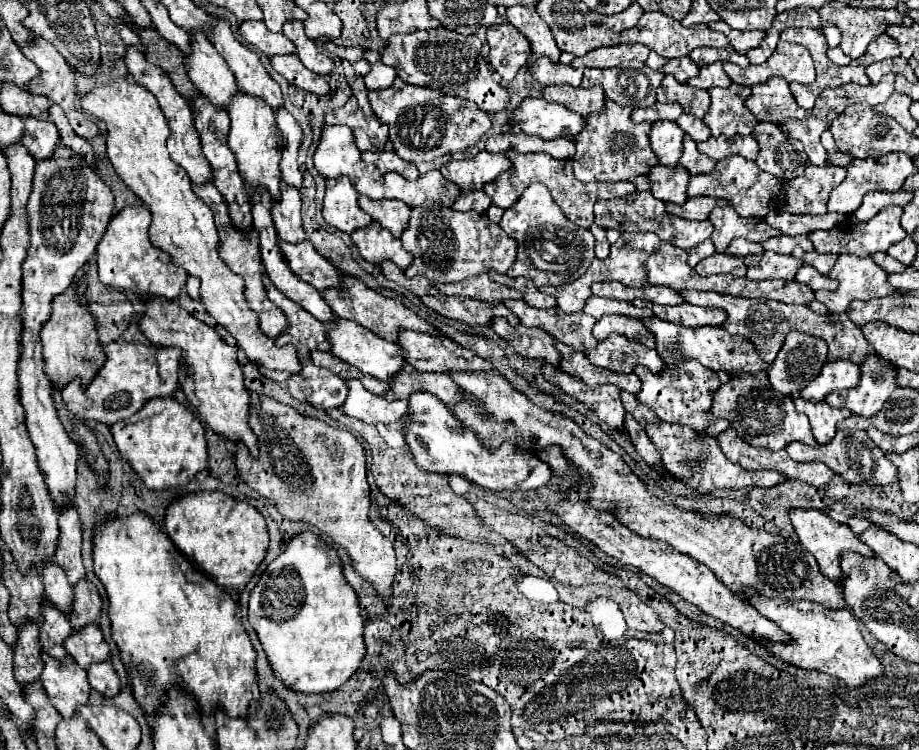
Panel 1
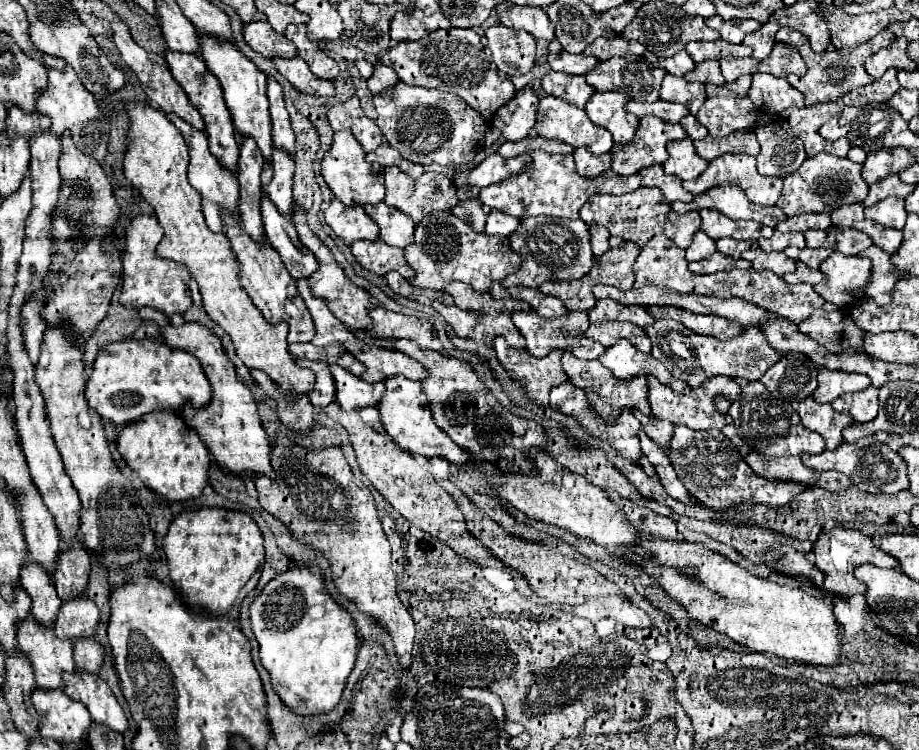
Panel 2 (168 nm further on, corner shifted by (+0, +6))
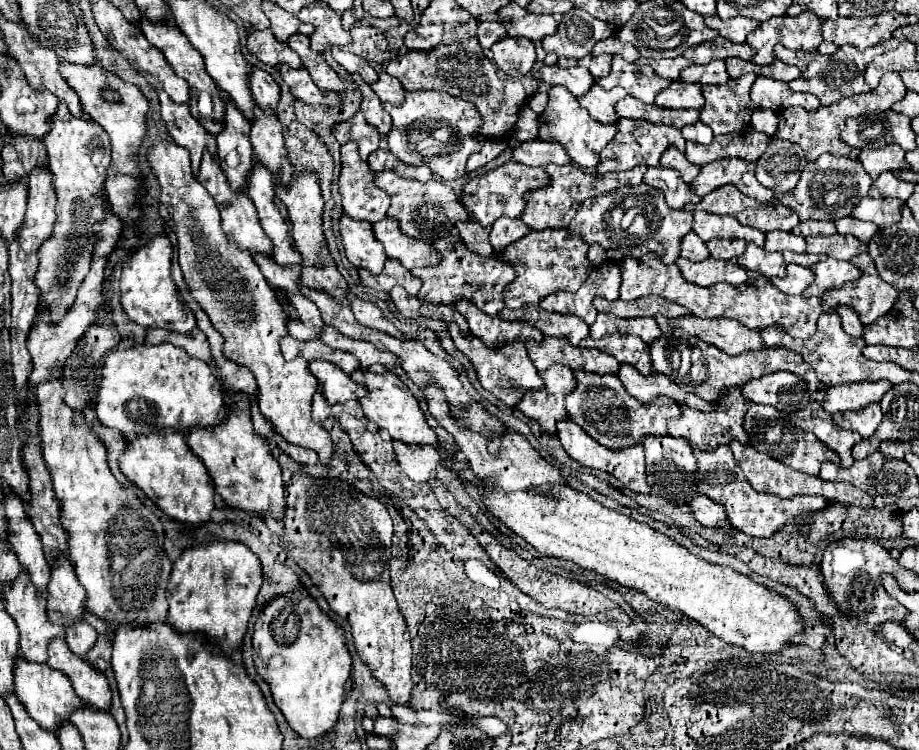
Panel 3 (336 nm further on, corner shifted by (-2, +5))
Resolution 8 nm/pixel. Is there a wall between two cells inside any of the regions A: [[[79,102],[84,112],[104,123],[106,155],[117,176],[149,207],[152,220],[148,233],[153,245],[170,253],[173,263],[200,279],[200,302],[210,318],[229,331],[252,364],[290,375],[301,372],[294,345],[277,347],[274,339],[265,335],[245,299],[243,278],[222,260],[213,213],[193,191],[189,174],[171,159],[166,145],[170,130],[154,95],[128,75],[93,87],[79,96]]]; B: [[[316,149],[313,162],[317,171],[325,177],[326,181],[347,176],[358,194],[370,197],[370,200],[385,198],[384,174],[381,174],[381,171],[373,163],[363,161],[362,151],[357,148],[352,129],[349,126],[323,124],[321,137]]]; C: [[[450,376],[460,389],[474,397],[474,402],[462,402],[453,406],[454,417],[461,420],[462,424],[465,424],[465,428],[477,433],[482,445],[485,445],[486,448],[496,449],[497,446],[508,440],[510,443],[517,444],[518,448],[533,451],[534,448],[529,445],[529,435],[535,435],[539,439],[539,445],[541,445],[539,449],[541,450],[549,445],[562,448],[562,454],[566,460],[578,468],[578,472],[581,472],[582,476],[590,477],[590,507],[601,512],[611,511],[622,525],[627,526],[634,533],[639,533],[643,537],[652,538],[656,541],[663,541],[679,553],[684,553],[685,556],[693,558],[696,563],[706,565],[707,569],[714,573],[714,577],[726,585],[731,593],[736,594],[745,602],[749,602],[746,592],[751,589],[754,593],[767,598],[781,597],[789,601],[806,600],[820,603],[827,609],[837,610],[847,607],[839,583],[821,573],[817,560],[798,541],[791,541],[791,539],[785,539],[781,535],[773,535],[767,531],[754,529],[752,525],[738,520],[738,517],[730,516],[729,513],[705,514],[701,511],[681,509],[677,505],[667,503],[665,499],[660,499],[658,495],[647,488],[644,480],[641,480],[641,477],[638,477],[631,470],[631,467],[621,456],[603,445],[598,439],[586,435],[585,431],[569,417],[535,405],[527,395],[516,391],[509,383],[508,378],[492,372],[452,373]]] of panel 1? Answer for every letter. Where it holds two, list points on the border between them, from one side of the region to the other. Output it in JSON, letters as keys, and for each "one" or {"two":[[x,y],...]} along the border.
{"A":"one","B":"one","C":"one"}

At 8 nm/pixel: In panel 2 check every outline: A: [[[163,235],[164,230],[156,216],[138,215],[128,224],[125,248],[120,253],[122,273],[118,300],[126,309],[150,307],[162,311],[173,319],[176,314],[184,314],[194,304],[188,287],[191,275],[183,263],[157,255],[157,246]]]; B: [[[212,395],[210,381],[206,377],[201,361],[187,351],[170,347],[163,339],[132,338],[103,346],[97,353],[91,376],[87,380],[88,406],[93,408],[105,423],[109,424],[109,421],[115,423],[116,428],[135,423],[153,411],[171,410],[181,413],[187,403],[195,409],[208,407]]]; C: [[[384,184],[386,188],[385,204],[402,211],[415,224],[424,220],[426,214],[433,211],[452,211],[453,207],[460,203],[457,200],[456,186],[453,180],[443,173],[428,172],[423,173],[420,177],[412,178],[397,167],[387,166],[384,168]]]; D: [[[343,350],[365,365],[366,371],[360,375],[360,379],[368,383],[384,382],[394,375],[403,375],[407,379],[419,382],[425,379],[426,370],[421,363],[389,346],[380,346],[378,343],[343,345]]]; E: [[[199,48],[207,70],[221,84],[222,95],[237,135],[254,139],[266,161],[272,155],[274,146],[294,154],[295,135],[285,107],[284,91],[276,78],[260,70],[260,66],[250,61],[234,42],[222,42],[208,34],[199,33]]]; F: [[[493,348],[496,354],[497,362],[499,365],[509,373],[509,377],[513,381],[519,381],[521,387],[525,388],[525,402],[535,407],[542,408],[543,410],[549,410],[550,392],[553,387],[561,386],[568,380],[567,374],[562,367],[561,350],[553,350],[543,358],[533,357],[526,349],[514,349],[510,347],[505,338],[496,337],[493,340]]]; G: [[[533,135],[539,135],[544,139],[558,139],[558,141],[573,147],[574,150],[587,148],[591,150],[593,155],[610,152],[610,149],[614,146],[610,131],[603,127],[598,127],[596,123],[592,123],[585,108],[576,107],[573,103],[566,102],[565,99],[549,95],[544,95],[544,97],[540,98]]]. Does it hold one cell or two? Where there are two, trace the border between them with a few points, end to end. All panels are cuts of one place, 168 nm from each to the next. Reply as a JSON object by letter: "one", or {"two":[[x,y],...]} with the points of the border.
{"A":"one","B":"one","C":"one","D":"one","E":{"two":[[268,76],[265,92],[274,145]]},"F":"one","G":"one"}

